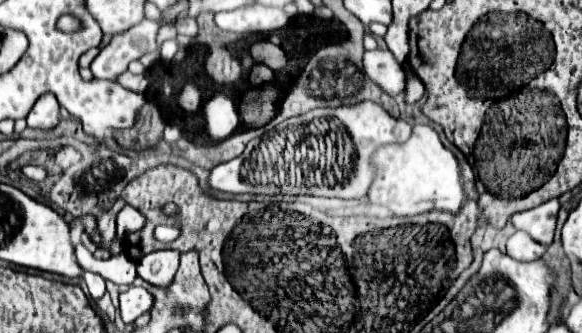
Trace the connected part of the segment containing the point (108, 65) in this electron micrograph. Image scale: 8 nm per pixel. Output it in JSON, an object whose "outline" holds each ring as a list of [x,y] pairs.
{"outline":[[[144,20],[136,28],[130,28],[112,38],[112,42],[102,48],[102,52],[92,60],[90,70],[100,80],[116,82],[120,74],[128,70],[128,64],[148,50],[156,50],[156,32],[158,24]]]}

